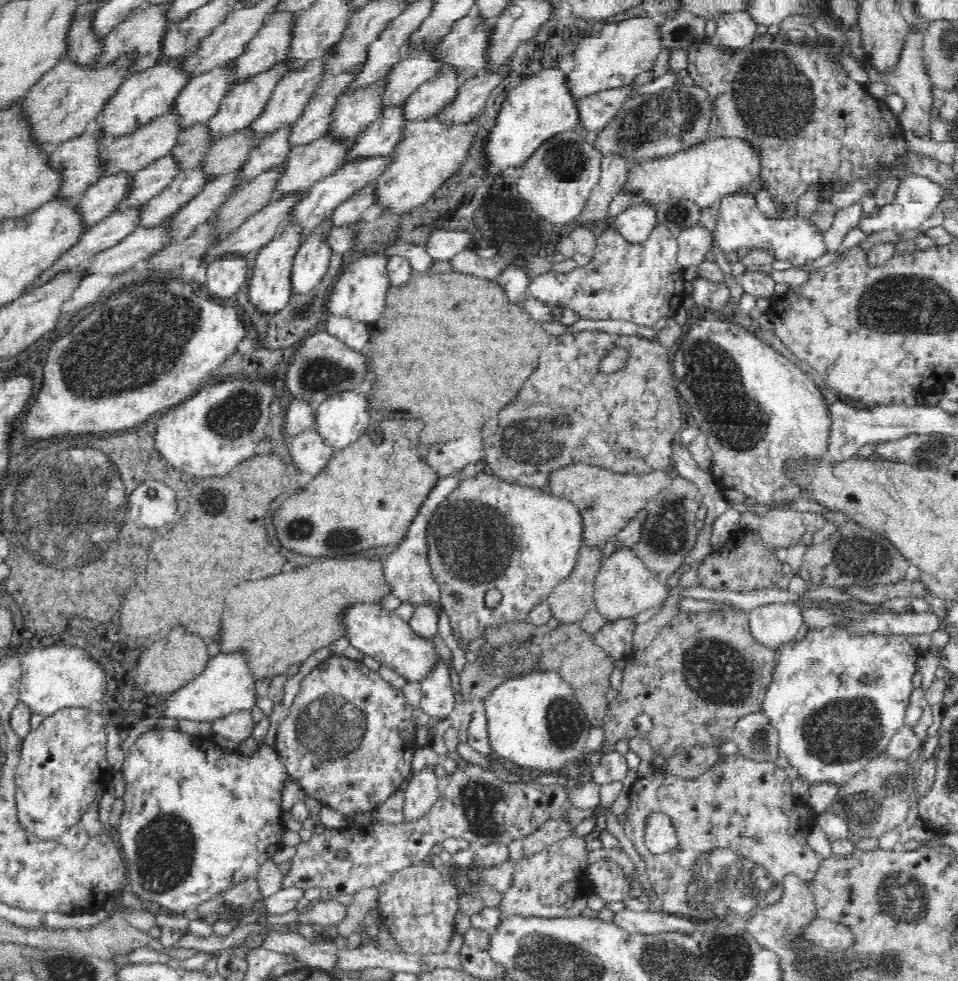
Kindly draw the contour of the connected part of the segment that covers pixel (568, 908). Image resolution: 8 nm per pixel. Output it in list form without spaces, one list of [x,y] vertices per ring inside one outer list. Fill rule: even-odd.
[[[570,835],[547,846],[545,850],[525,856],[514,865],[514,885],[502,893],[498,910],[503,915],[526,917],[578,917],[586,908],[582,900],[588,875],[588,841],[584,836]]]

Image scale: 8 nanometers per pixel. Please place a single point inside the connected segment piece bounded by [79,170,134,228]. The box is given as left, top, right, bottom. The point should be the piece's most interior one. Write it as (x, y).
(103, 198)

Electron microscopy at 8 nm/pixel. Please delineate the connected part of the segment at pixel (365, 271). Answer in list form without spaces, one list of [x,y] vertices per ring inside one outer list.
[[[376,252],[359,258],[356,262],[345,264],[348,268],[342,269],[342,273],[336,280],[329,301],[330,312],[328,315],[346,315],[352,319],[373,323],[386,312],[386,298],[390,284],[390,273],[388,273],[389,256],[384,252]]]

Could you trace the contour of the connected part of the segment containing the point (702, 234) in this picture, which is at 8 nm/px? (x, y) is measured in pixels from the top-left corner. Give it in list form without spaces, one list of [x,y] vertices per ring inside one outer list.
[[[703,224],[681,230],[677,235],[678,262],[682,266],[700,266],[706,254],[714,249],[714,236]]]

